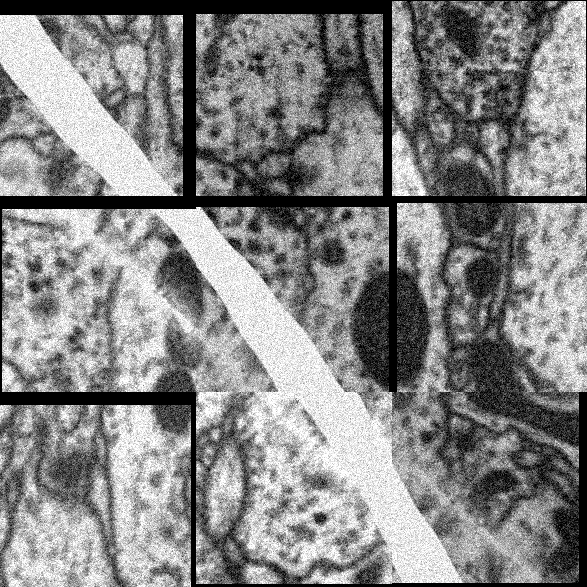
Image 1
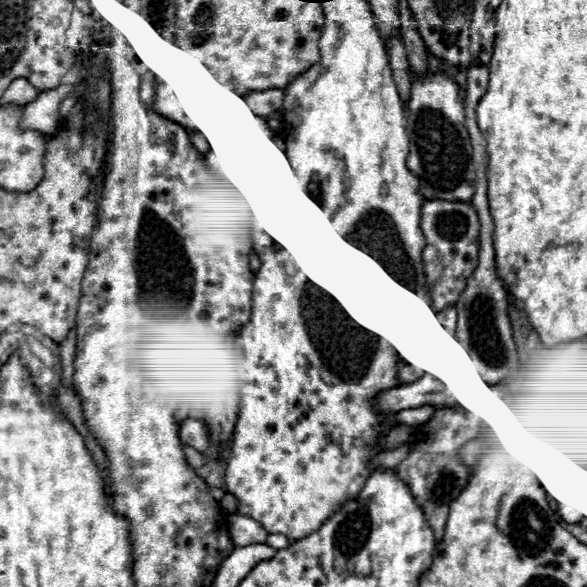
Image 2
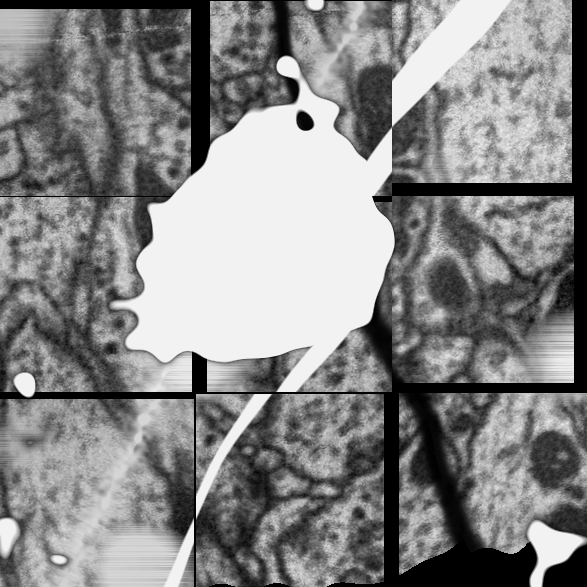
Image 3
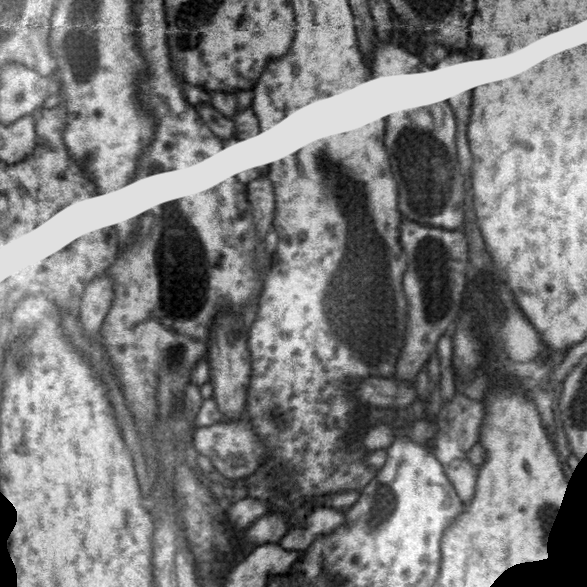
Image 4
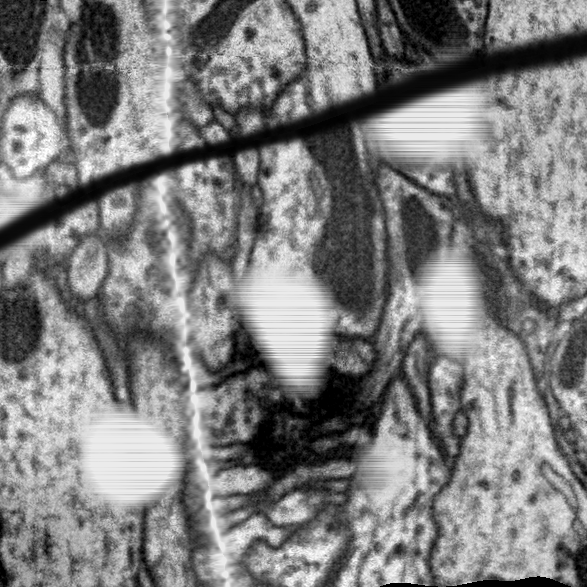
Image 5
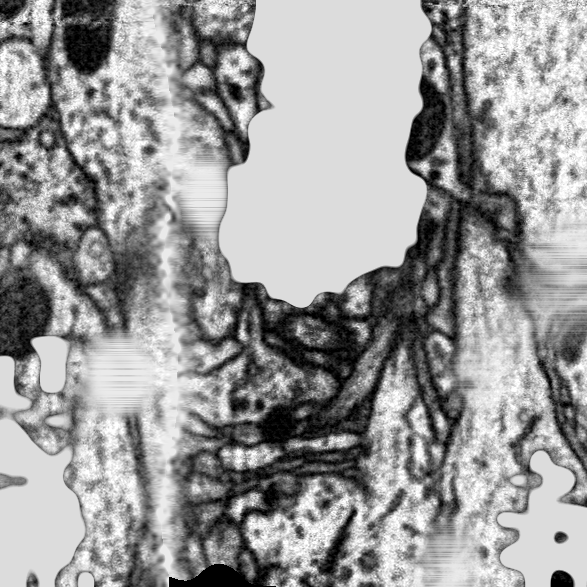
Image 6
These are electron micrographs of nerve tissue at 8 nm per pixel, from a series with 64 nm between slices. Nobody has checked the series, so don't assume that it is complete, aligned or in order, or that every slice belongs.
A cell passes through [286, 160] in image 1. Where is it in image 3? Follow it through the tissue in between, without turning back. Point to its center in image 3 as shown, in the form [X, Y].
[240, 90]

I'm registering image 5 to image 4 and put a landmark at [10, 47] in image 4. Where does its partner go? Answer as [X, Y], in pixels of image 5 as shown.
[25, 90]

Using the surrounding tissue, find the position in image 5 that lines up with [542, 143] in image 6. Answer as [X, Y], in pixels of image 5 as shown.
[539, 154]

